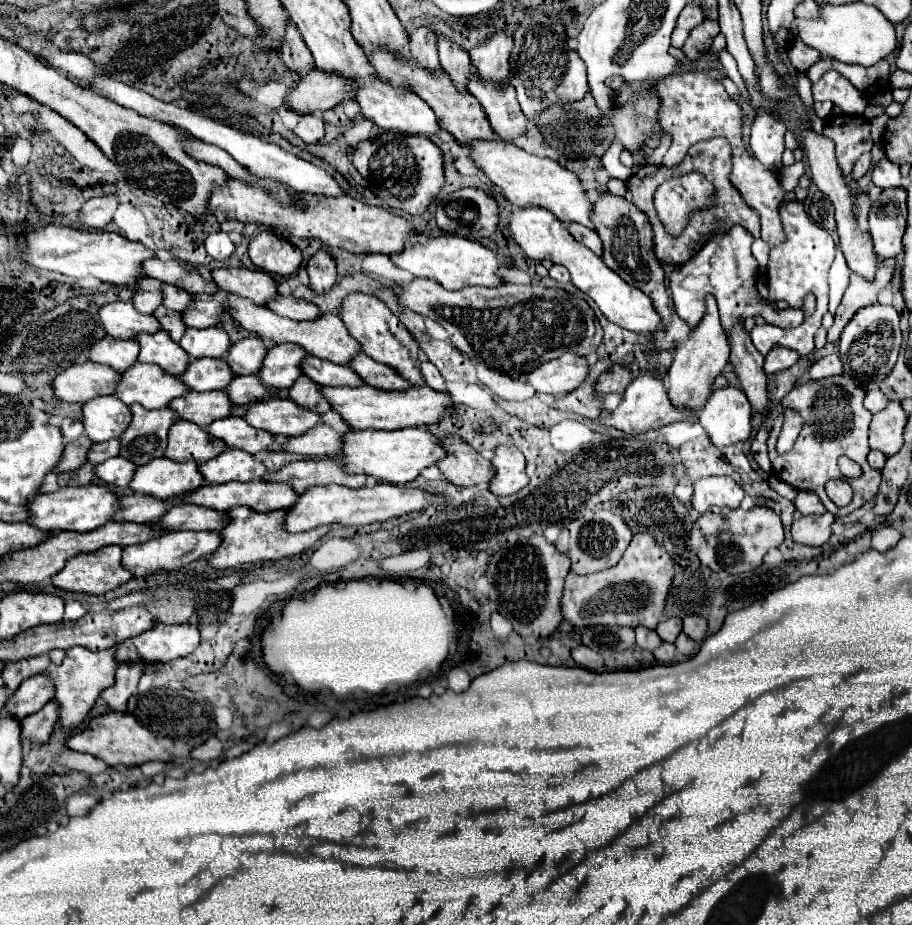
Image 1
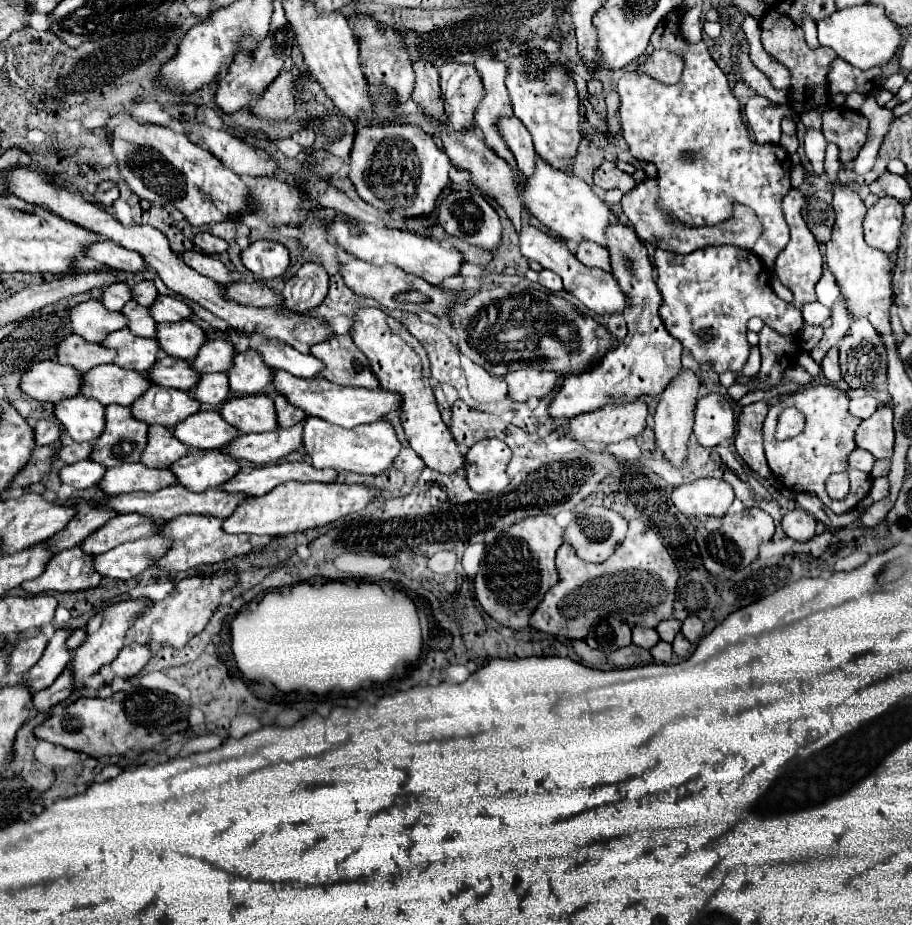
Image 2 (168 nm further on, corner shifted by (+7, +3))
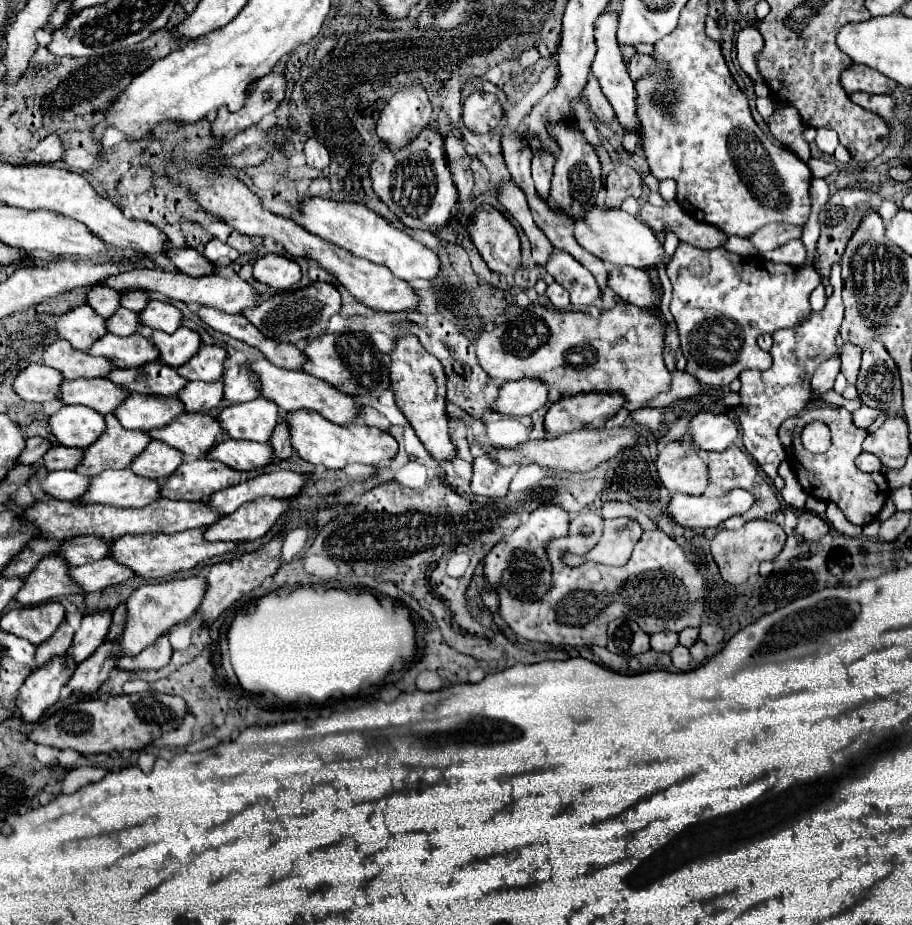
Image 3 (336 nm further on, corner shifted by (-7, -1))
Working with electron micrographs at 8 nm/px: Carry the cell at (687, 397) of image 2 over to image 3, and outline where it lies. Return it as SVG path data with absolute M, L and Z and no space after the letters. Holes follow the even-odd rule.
M687 434L681 440L669 442L657 456L657 474L669 492L701 496L707 488L707 466L697 456Z

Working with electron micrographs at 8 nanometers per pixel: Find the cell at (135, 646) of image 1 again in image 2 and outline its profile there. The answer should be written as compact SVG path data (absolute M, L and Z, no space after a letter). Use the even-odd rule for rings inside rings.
M217 572L213 576L215 578L193 576L193 578L187 578L187 580L181 580L165 600L155 602L151 608L147 608L135 620L135 624L127 632L127 644L137 642L137 644L149 646L149 644L157 642L161 646L171 646L175 650L185 648L185 644L207 626L213 610L219 606L221 594L235 584L235 574L233 572Z

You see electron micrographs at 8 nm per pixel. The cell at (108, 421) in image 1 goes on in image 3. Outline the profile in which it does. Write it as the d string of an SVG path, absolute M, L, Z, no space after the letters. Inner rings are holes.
M63 406L47 422L51 436L67 448L87 448L103 434L103 416L83 406Z

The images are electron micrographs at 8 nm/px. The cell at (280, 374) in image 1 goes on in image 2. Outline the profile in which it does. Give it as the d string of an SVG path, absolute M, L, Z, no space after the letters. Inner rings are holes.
M253 348L235 356L233 368L227 372L229 388L241 394L259 394L271 384L275 370L263 362L263 356Z

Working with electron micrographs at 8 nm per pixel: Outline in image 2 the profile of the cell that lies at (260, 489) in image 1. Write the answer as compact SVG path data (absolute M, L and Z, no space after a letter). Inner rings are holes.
M173 484L165 490L147 494L147 492L131 492L131 494L123 494L123 496L109 496L105 502L99 502L107 508L113 508L121 514L125 512L137 512L137 514L145 514L145 516L153 516L157 520L171 520L175 516L181 514L211 514L211 516L221 516L221 518L229 518L235 508L239 504L243 504L245 500L249 500L249 496L239 494L239 492L223 492L221 488L211 488L205 492L191 492L181 484Z

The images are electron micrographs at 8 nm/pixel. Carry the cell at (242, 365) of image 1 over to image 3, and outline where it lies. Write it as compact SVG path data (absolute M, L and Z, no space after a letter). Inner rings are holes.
M201 346L197 354L177 368L177 374L185 380L201 380L201 382L217 382L223 376L225 350L219 346Z

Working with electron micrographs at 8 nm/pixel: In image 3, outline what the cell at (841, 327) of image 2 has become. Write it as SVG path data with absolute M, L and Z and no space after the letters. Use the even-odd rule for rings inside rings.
M835 356L835 358L825 360L825 362L817 368L817 372L815 372L813 380L811 380L811 390L817 394L817 396L813 396L813 400L819 400L819 398L825 396L829 390L833 390L835 376L839 374L839 364L841 364L841 358Z

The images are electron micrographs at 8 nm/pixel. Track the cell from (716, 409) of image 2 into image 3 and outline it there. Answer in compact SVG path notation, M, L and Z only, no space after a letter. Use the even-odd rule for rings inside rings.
M699 412L691 418L687 432L695 444L697 450L707 450L707 452L721 452L727 446L731 446L737 436L737 424L729 418L729 414L709 414L709 412Z

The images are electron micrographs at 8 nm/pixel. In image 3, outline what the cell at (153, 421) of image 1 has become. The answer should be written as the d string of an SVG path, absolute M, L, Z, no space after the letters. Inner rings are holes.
M105 416L105 432L83 450L83 460L75 472L95 476L109 468L129 468L131 460L149 444L149 436L139 430L125 430L115 416Z

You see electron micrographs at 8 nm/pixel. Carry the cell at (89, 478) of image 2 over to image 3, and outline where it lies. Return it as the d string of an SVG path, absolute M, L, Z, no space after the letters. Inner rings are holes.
M61 470L61 472L49 472L45 480L41 480L41 490L57 500L77 500L87 490L87 476L79 476L75 470Z

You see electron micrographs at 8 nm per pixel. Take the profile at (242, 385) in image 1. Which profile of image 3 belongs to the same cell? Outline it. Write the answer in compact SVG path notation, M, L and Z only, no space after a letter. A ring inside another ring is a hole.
M189 382L181 392L177 392L177 398L183 402L185 412L207 412L211 408L217 408L223 400L223 384Z

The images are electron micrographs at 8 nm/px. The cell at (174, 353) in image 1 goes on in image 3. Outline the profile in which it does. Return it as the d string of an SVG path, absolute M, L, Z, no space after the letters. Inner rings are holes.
M105 334L93 342L93 346L87 350L87 354L103 356L103 358L111 360L117 368L141 366L141 364L147 364L147 362L159 358L155 352L155 346L141 334L131 334L131 336Z

